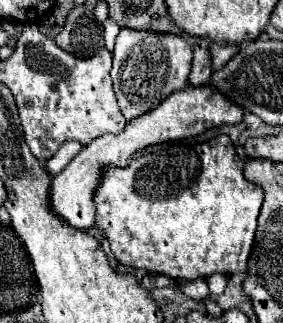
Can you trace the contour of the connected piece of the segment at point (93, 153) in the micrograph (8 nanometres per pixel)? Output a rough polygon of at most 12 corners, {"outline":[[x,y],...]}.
{"outline":[[212,86],[174,92],[120,134],[92,140],[50,184],[52,212],[94,226],[104,164],[238,124]]}

